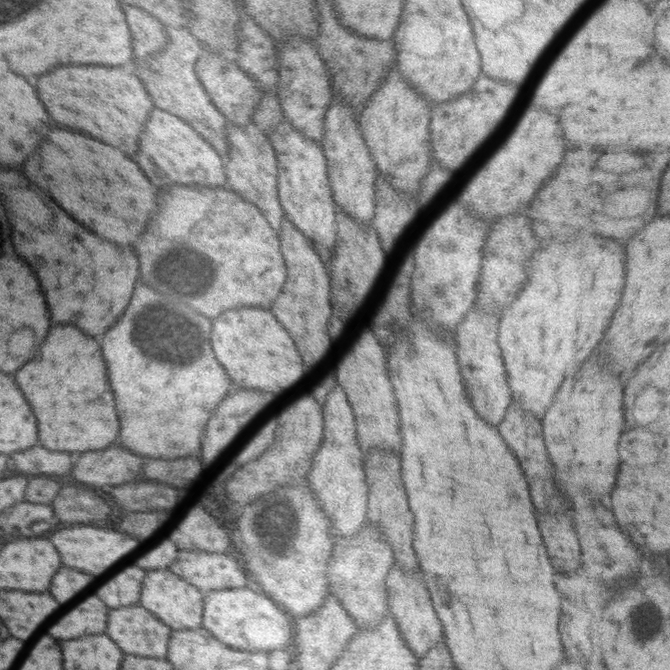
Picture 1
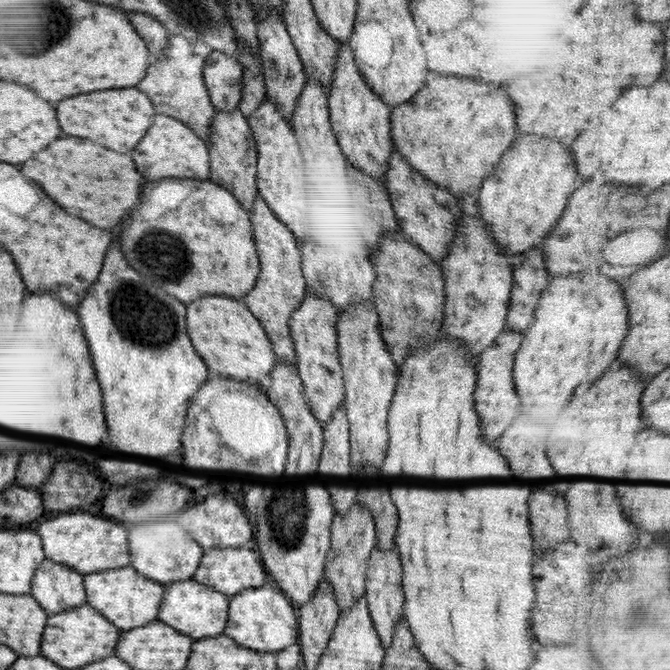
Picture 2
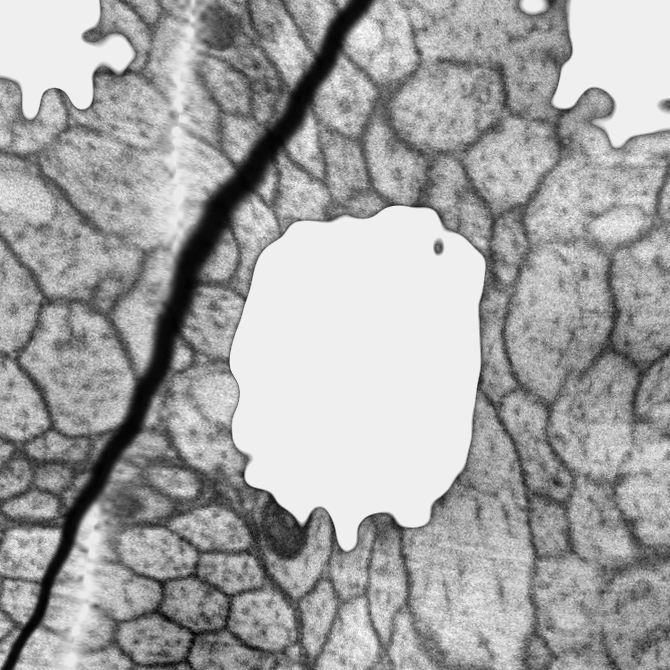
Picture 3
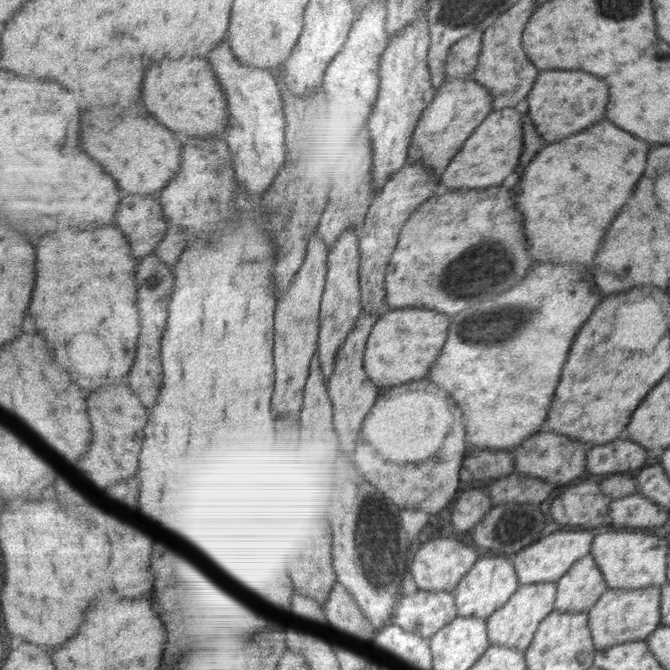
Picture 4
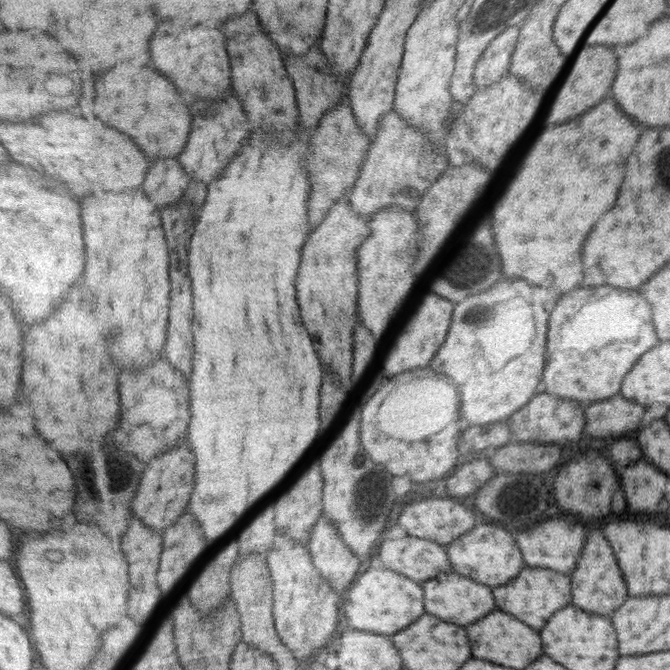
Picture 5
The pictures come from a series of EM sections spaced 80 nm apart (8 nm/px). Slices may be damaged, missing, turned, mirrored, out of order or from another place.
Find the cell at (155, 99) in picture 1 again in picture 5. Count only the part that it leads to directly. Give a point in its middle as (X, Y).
(535, 56)

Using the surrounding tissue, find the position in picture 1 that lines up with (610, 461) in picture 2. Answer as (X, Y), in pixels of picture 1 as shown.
(599, 454)

